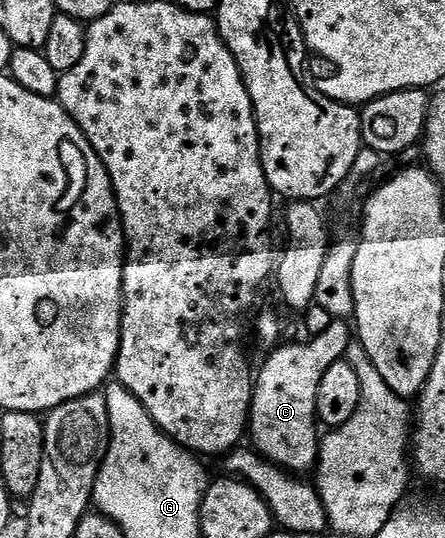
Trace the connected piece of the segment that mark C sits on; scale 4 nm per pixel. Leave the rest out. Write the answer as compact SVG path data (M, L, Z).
M333 320L329 328L325 328L325 332L307 340L311 342L280 345L268 353L272 354L264 360L263 367L257 370L257 377L253 382L249 419L249 438L255 441L254 449L268 462L299 476L306 475L306 470L316 469L321 426L315 409L321 376L325 376L325 372L329 372L333 364L344 361L352 340L352 327L346 321Z

